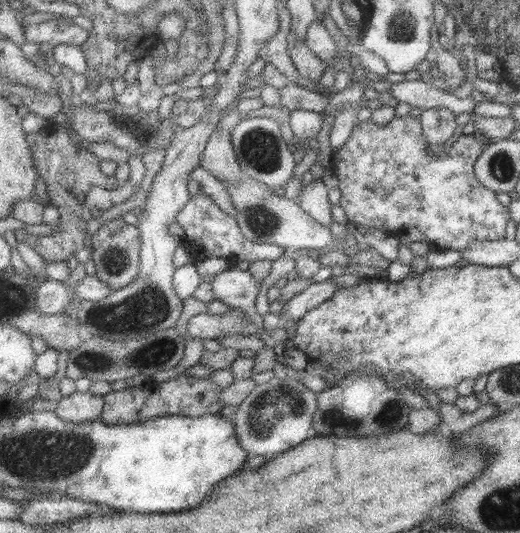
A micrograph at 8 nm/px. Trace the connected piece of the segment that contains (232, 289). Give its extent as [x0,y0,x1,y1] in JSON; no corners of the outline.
[211,268,260,316]

